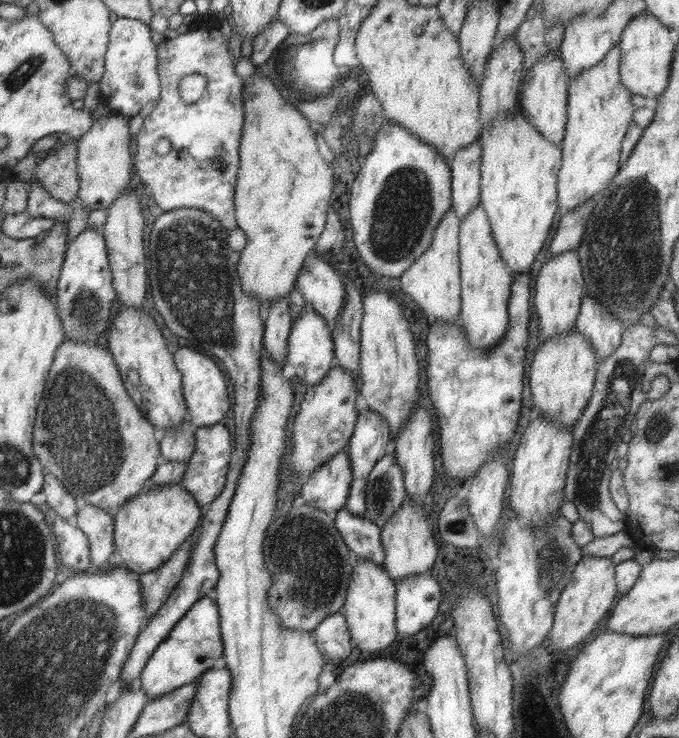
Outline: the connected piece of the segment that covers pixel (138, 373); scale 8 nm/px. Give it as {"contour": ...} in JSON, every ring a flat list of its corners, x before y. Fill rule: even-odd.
{"contour":[[122,304,118,308,118,316,109,325,108,348,118,365,130,398,156,428,165,431,159,442,162,460,187,464,195,451,195,426,188,417,182,373,176,366,174,355,168,350,164,335,146,310]]}

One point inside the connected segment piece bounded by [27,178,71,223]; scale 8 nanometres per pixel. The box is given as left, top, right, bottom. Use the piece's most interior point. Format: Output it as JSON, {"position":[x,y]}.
{"position":[40,203]}

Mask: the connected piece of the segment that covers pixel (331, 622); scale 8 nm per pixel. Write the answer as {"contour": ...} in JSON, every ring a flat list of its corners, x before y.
{"contour":[[341,612,326,615,314,632,318,650,330,667,351,654,354,643,346,617]]}

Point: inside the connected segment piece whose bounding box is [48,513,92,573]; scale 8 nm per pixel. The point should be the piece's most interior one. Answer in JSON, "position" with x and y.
{"position":[73,546]}

